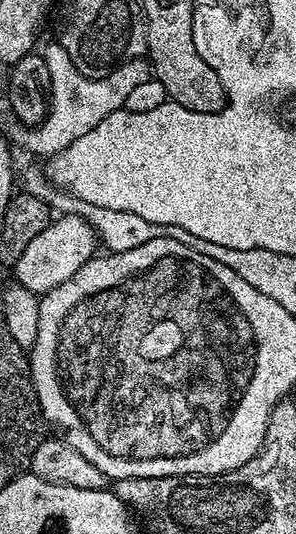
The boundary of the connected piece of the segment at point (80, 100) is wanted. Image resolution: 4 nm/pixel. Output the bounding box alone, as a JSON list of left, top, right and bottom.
[21,59,150,159]

